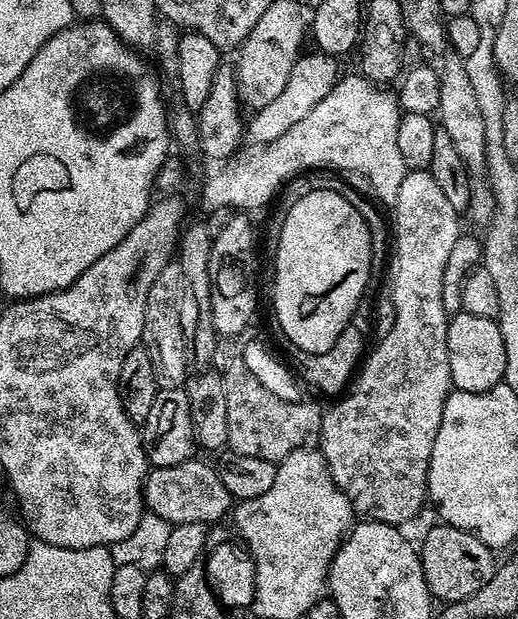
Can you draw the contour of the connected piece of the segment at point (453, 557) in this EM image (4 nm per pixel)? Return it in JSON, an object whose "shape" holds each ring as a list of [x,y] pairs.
{"shape":[[[439,522],[436,525],[436,528],[428,530],[423,548],[421,544],[423,577],[432,597],[436,601],[443,600],[439,602],[454,602],[477,594],[477,590],[495,576],[496,553],[471,532],[454,528],[452,524]]]}

